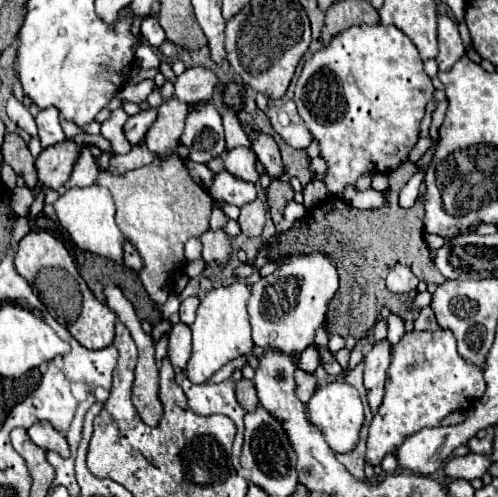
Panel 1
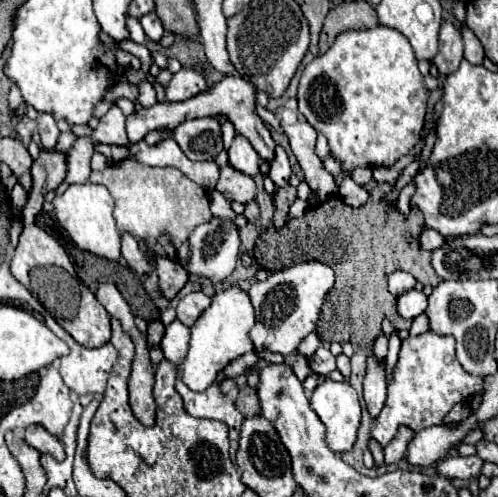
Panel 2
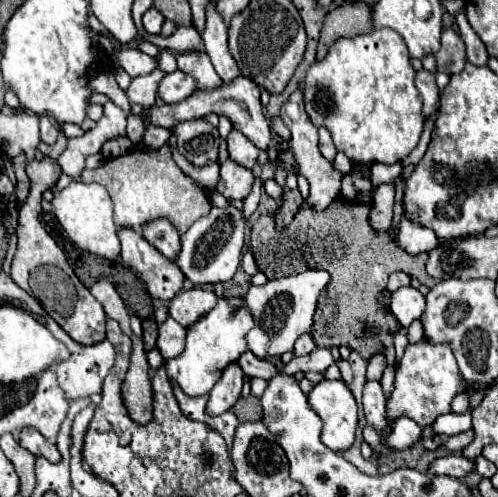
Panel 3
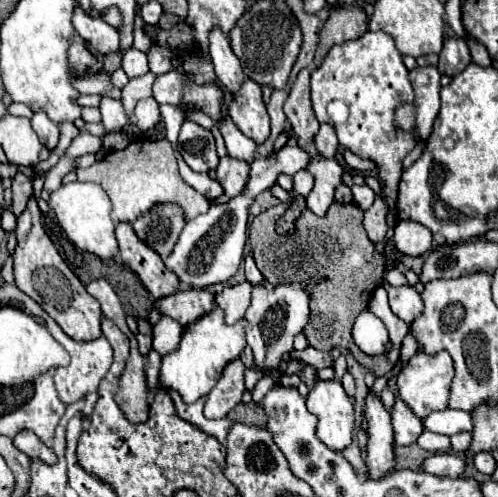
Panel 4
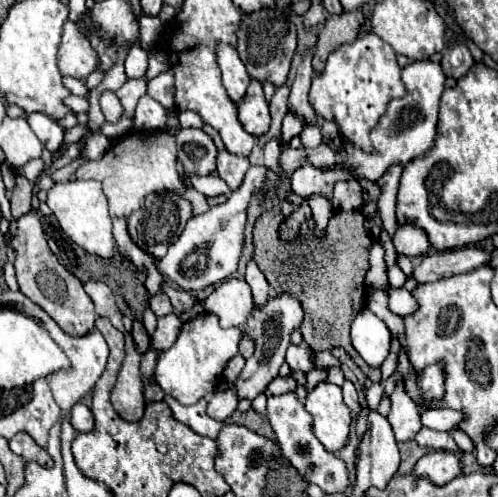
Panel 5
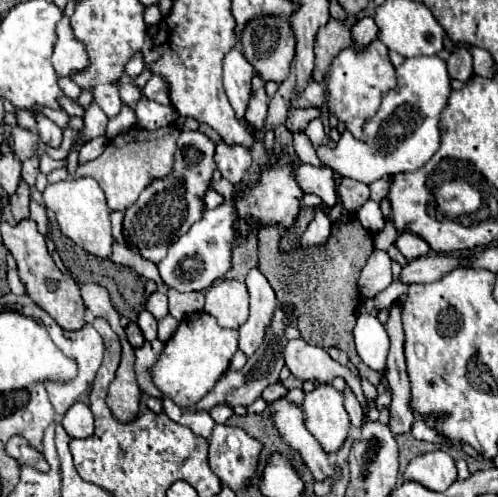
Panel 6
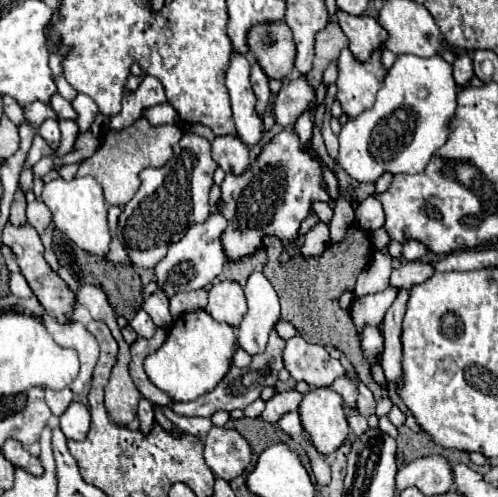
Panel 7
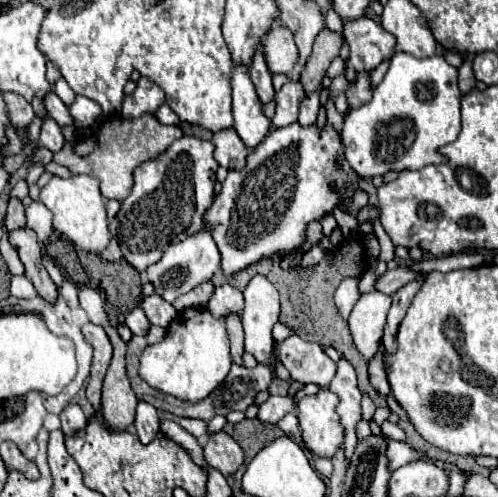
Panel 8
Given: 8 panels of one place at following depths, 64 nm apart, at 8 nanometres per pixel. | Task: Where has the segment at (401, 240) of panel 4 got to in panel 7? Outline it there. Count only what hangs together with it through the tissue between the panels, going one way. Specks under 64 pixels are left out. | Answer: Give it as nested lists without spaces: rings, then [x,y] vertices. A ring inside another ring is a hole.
[[[408,240],[406,244],[404,244],[404,260],[420,260],[424,254],[428,252],[428,248],[422,244],[422,242],[416,242],[416,240]]]

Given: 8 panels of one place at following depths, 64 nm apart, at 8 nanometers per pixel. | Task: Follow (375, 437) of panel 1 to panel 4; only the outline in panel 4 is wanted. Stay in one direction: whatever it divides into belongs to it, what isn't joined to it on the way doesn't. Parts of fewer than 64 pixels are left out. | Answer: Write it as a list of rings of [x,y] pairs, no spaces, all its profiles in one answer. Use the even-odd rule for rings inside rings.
[[[440,352],[436,356],[414,354],[414,358],[408,362],[408,366],[402,368],[398,374],[396,392],[414,410],[414,414],[418,418],[426,418],[430,412],[446,408],[452,376],[454,376],[454,368],[452,368],[452,360],[450,360],[448,352]]]

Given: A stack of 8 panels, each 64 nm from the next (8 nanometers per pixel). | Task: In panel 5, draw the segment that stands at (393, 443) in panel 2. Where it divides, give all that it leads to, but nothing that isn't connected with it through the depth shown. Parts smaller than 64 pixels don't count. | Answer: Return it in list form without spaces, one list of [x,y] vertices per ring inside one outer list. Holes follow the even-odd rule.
[[[402,380],[396,382],[394,392],[390,394],[390,402],[392,402],[392,410],[388,414],[388,422],[392,424],[396,440],[400,442],[412,440],[420,430],[422,422],[420,422],[420,412],[416,402],[408,396],[408,392],[404,392]]]

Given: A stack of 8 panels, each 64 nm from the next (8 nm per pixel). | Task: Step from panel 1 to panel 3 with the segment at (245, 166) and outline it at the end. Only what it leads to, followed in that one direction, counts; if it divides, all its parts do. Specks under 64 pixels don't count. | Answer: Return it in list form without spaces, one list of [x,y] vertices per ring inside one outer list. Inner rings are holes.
[[[232,128],[226,142],[228,142],[228,154],[234,162],[246,168],[254,168],[256,158],[258,158],[258,148],[242,132]]]

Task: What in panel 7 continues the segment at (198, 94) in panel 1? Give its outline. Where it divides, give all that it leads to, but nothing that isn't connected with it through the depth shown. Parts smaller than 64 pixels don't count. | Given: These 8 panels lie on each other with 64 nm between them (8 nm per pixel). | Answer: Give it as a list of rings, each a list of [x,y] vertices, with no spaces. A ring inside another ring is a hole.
[[[144,76],[138,90],[124,96],[120,114],[110,118],[110,128],[122,130],[122,128],[130,126],[134,120],[138,120],[146,108],[152,108],[152,106],[162,104],[162,102],[166,102],[162,84],[154,76]]]

